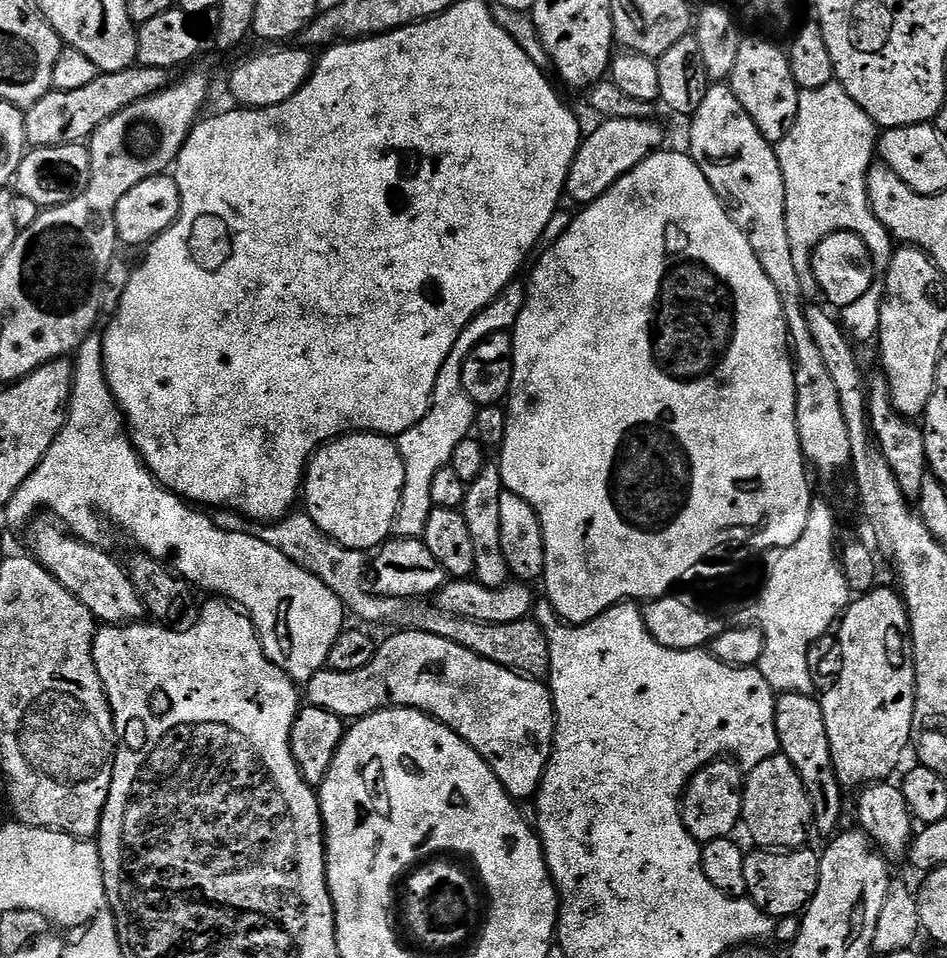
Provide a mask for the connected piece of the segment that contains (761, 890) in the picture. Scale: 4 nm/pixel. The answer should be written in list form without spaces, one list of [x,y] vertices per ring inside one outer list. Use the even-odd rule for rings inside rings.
[[[805,846],[802,848],[793,848],[791,850],[752,850],[747,853],[744,857],[746,862],[746,886],[748,887],[746,896],[754,902],[754,906],[758,906],[758,910],[762,910],[768,916],[774,917],[778,922],[785,920],[787,916],[799,917],[803,913],[804,909],[807,908],[808,903],[814,898],[814,894],[818,890],[818,882],[820,881],[820,852],[814,850],[811,852],[811,847]]]

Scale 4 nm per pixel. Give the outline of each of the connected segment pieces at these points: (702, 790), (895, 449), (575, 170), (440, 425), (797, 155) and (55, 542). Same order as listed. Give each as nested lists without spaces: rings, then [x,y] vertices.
[[[732,758],[710,761],[695,777],[688,781],[684,789],[684,799],[680,806],[682,822],[686,830],[699,844],[706,845],[715,840],[727,840],[732,831],[742,824],[744,814],[745,769]]]
[[[876,370],[873,376],[871,373],[867,377],[866,387],[872,439],[879,448],[882,458],[886,458],[886,466],[890,466],[904,497],[910,502],[919,501],[922,482],[930,474],[923,427],[915,419],[898,414],[898,410],[894,410],[894,402],[888,389],[888,379],[882,370]]]
[[[638,118],[601,119],[600,125],[592,133],[585,135],[580,141],[580,149],[570,166],[566,185],[567,199],[577,200],[577,205],[593,204],[618,178],[630,174],[634,166],[638,166],[653,152],[665,147],[664,132],[656,125],[655,119],[639,120]]]
[[[514,282],[506,286],[506,290],[502,290],[502,294],[486,306],[486,310],[476,315],[468,323],[466,330],[462,330],[462,334],[458,334],[458,342],[454,342],[454,350],[450,350],[446,362],[442,362],[442,370],[438,370],[438,382],[434,382],[430,410],[422,418],[422,422],[418,422],[398,437],[402,466],[406,470],[406,482],[402,486],[402,498],[393,528],[395,537],[399,539],[423,537],[426,530],[426,518],[430,518],[434,507],[430,498],[430,485],[433,484],[438,470],[451,465],[458,442],[469,439],[476,422],[478,406],[472,401],[470,394],[466,394],[466,386],[462,386],[462,366],[470,350],[474,350],[478,342],[490,338],[490,334],[495,332],[515,329],[518,318],[522,314],[525,295],[526,288],[523,283]]]
[[[833,82],[826,86],[821,86],[818,89],[801,91],[800,97],[798,98],[798,118],[794,122],[794,126],[790,126],[790,134],[786,134],[786,138],[782,138],[782,142],[775,145],[776,157],[782,166],[782,178],[786,182],[786,234],[790,234],[790,246],[793,250],[801,250],[800,248],[814,250],[825,236],[833,236],[839,232],[849,232],[858,238],[862,238],[862,242],[866,242],[877,273],[883,274],[887,272],[890,266],[890,258],[894,251],[894,241],[891,234],[886,230],[886,226],[882,226],[882,222],[878,222],[878,218],[872,213],[872,207],[868,201],[868,191],[866,190],[868,169],[874,163],[874,153],[877,151],[877,148],[878,125],[866,114],[866,110],[862,110],[862,106],[858,106],[858,102],[854,102],[854,98],[850,98],[850,94],[846,94],[846,90],[842,85],[838,82]]]
[[[38,520],[31,525],[31,551],[35,559],[64,589],[74,594],[97,621],[108,626],[127,626],[143,621],[146,616],[144,603],[138,598],[138,590],[134,590],[127,569],[108,553],[96,548],[97,545],[74,537],[55,521],[49,521]]]

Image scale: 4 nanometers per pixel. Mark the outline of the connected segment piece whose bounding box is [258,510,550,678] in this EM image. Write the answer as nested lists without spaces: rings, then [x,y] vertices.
[[[296,510],[284,517],[283,520],[268,522],[259,529],[258,535],[262,542],[270,542],[274,550],[282,550],[290,562],[302,566],[318,582],[326,582],[330,590],[344,603],[345,609],[352,612],[365,625],[368,624],[400,624],[401,629],[429,632],[438,638],[446,638],[490,662],[511,672],[518,672],[521,676],[533,678],[547,677],[550,670],[550,646],[546,634],[535,619],[529,618],[510,622],[509,624],[483,624],[473,620],[460,620],[441,612],[435,606],[419,608],[419,603],[399,600],[393,596],[375,595],[366,577],[370,572],[370,564],[365,553],[347,548],[331,540],[303,511]]]

